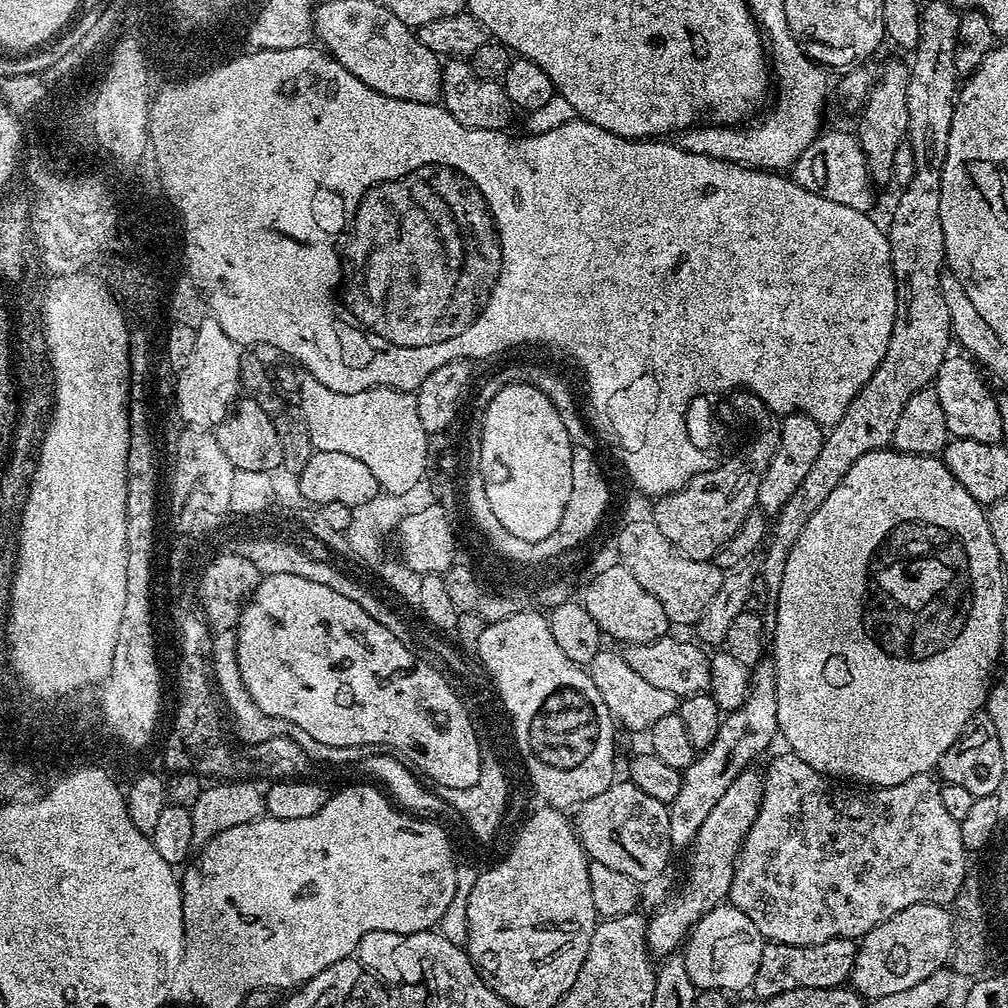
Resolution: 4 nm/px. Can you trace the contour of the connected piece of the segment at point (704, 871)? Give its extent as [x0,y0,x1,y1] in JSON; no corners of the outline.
[644,770,762,958]

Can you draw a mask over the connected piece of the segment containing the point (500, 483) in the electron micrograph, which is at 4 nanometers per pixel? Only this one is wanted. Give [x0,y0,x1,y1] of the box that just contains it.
[478,382,573,543]

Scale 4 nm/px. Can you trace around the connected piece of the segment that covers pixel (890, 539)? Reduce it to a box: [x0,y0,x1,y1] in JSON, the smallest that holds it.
[770,450,1006,788]

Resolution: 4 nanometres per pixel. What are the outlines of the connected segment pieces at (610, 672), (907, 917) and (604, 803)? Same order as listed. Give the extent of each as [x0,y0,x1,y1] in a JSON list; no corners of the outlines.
[[586,650,678,733],[850,904,954,1001],[571,782,668,886]]

